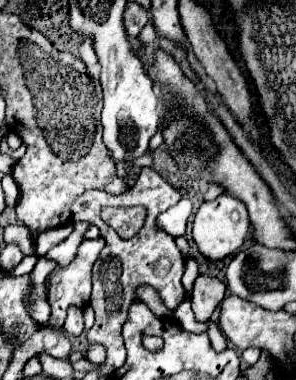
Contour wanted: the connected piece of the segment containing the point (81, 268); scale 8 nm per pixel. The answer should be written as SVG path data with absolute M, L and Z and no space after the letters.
M84 240L78 248L78 256L68 268L60 268L54 272L54 278L50 278L50 290L48 290L48 302L52 306L50 326L60 326L66 320L68 306L86 308L90 300L92 290L92 266L100 256L100 250L104 248L104 240Z

